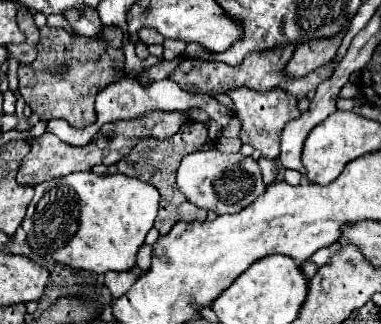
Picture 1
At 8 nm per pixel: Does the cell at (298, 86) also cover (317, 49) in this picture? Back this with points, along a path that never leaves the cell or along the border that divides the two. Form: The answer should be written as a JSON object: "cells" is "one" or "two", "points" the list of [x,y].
{"cells":"two","points":[[296,46],[293,58],[290,58],[290,61],[286,64],[286,76],[301,78],[330,64]]}

